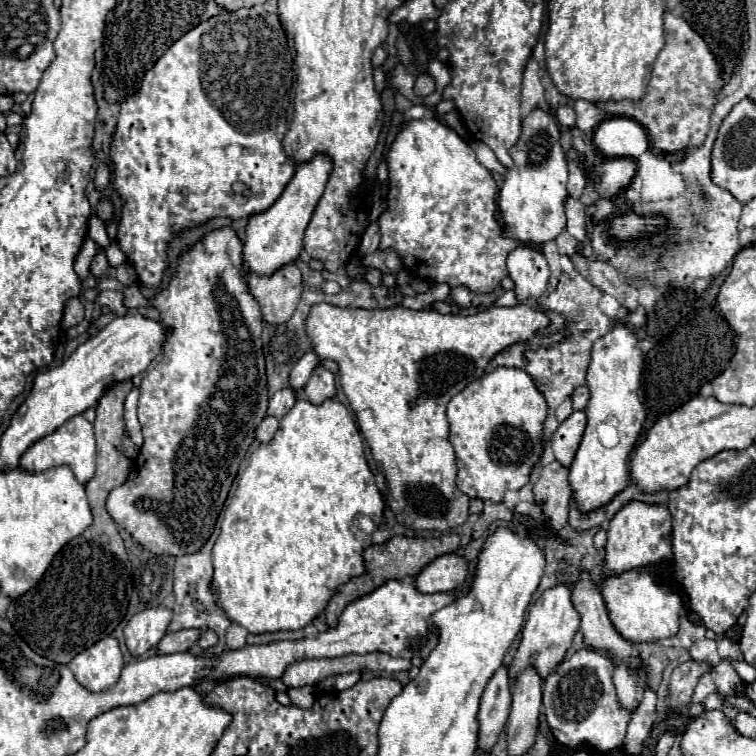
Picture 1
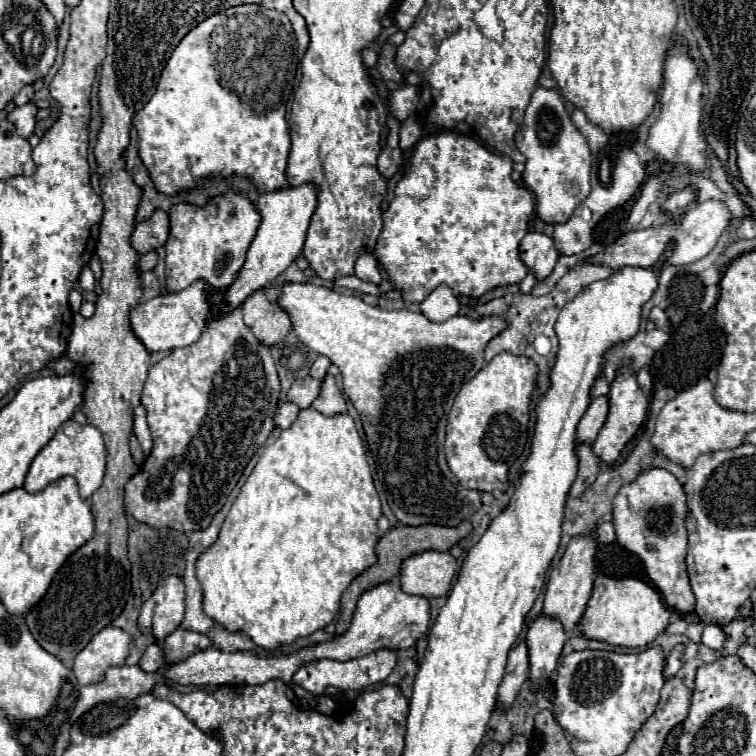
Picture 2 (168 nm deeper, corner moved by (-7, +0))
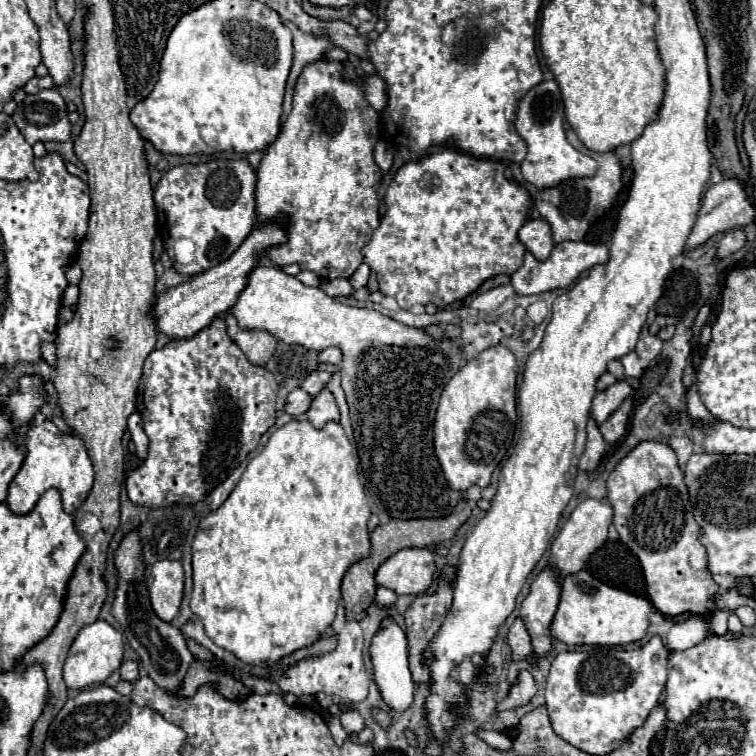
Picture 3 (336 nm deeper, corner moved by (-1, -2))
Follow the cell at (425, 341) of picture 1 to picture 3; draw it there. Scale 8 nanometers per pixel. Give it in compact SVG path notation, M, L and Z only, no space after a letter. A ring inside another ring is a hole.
M256 265L250 271L248 283L246 283L244 291L238 295L236 305L228 313L232 313L238 319L240 329L244 329L244 331L268 331L278 341L284 341L288 345L302 345L302 347L310 347L310 349L316 349L316 351L322 351L324 347L330 347L330 345L340 347L342 353L344 353L342 369L340 369L340 373L342 373L342 387L344 387L344 393L346 393L346 399L348 399L348 407L350 407L352 427L354 427L354 439L356 439L356 445L358 445L360 467L362 467L362 477L366 479L366 489L370 491L370 487L372 487L372 493L382 499L388 515L396 517L396 519L422 519L422 517L446 517L446 515L450 515L450 511L460 501L460 493L454 493L454 491L448 489L448 483L446 483L446 479L444 479L444 475L440 471L440 463L438 463L438 459L434 455L434 445L432 445L432 439L434 439L432 425L434 425L434 413L436 413L436 407L438 407L440 393L446 387L450 375L454 375L460 369L460 349L454 345L454 341L442 339L440 343L436 343L430 335L426 335L424 329L408 327L404 323L398 323L398 321L394 321L394 319L390 319L390 317L374 311L374 309L360 309L360 307L350 307L350 305L344 305L340 301L334 301L320 287L308 287L308 285L300 283L296 277L286 275L282 269L278 269L278 267L266 267L266 265Z

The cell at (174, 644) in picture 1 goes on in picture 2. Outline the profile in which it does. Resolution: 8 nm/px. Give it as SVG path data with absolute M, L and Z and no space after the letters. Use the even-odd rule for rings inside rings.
M160 643L148 645L148 649L146 649L146 653L144 653L142 661L140 661L140 667L144 671L148 671L148 673L164 667L164 651L162 651L162 645Z

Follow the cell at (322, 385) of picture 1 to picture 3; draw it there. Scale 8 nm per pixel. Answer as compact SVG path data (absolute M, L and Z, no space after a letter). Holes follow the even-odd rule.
M322 389L316 397L314 397L314 401L312 401L312 405L310 405L310 411L306 413L308 415L308 421L316 427L316 429L322 429L328 421L338 421L338 407L336 407L336 403L334 403L334 397L330 395L330 391L328 389Z

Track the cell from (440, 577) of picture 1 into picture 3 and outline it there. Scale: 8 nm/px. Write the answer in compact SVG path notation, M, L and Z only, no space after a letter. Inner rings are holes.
M400 549L390 555L376 571L376 585L388 587L398 595L424 593L436 575L430 549Z

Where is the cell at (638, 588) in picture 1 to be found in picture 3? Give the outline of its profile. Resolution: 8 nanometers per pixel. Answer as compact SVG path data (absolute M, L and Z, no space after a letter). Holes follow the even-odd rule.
M586 569L562 579L562 595L550 625L550 635L566 645L626 645L646 635L652 605L636 595L604 585Z

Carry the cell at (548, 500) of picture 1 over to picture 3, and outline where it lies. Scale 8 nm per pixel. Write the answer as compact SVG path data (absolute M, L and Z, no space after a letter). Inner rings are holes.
M590 417L590 421L588 421L588 441L586 441L586 449L580 457L578 467L582 471L594 471L609 449L610 447L602 437L602 433L598 431L596 421Z

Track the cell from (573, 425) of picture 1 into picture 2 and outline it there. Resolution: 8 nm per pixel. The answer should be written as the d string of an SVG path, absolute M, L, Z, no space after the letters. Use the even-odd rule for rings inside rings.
M594 397L576 427L576 443L592 445L608 415L608 397Z

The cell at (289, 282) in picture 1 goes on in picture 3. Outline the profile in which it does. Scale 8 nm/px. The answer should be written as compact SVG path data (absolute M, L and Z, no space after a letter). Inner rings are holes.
M232 315L226 317L226 325L228 325L228 329L226 329L228 337L242 349L246 359L252 365L264 367L268 363L268 359L274 355L276 339L266 331L242 331Z

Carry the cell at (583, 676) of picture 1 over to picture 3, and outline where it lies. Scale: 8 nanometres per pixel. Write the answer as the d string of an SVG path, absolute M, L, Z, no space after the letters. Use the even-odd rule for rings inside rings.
M654 635L646 645L630 651L618 647L604 647L594 651L558 653L556 659L552 661L550 675L546 679L546 707L554 731L562 735L562 739L566 739L570 745L590 755L606 755L618 749L630 737L630 733L646 721L652 707L658 705L668 675L666 655L668 649L664 647L658 635Z

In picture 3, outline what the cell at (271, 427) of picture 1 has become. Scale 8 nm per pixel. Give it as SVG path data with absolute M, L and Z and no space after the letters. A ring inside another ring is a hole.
M296 387L296 389L288 395L284 411L290 413L290 415L294 415L294 417L298 417L298 415L302 415L302 413L308 411L310 403L312 403L312 395L308 395L302 387Z

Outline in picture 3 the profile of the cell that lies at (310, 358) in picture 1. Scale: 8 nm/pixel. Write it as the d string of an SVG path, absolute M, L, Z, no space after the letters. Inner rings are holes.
M328 347L320 353L320 363L332 363L332 365L340 365L342 361L342 351L338 347Z

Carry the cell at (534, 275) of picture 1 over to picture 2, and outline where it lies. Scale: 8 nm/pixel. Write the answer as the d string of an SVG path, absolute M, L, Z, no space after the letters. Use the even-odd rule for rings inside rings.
M528 233L520 241L520 259L534 273L538 283L542 283L558 263L558 249L554 241L542 233Z

